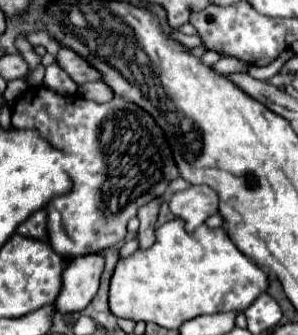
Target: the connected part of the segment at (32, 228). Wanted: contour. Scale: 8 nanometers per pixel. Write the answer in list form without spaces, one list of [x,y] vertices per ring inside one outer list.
[[[38,210],[38,212],[34,212],[30,218],[26,218],[26,220],[18,226],[16,234],[46,242],[46,240],[48,240],[48,234],[46,234],[46,210]]]

